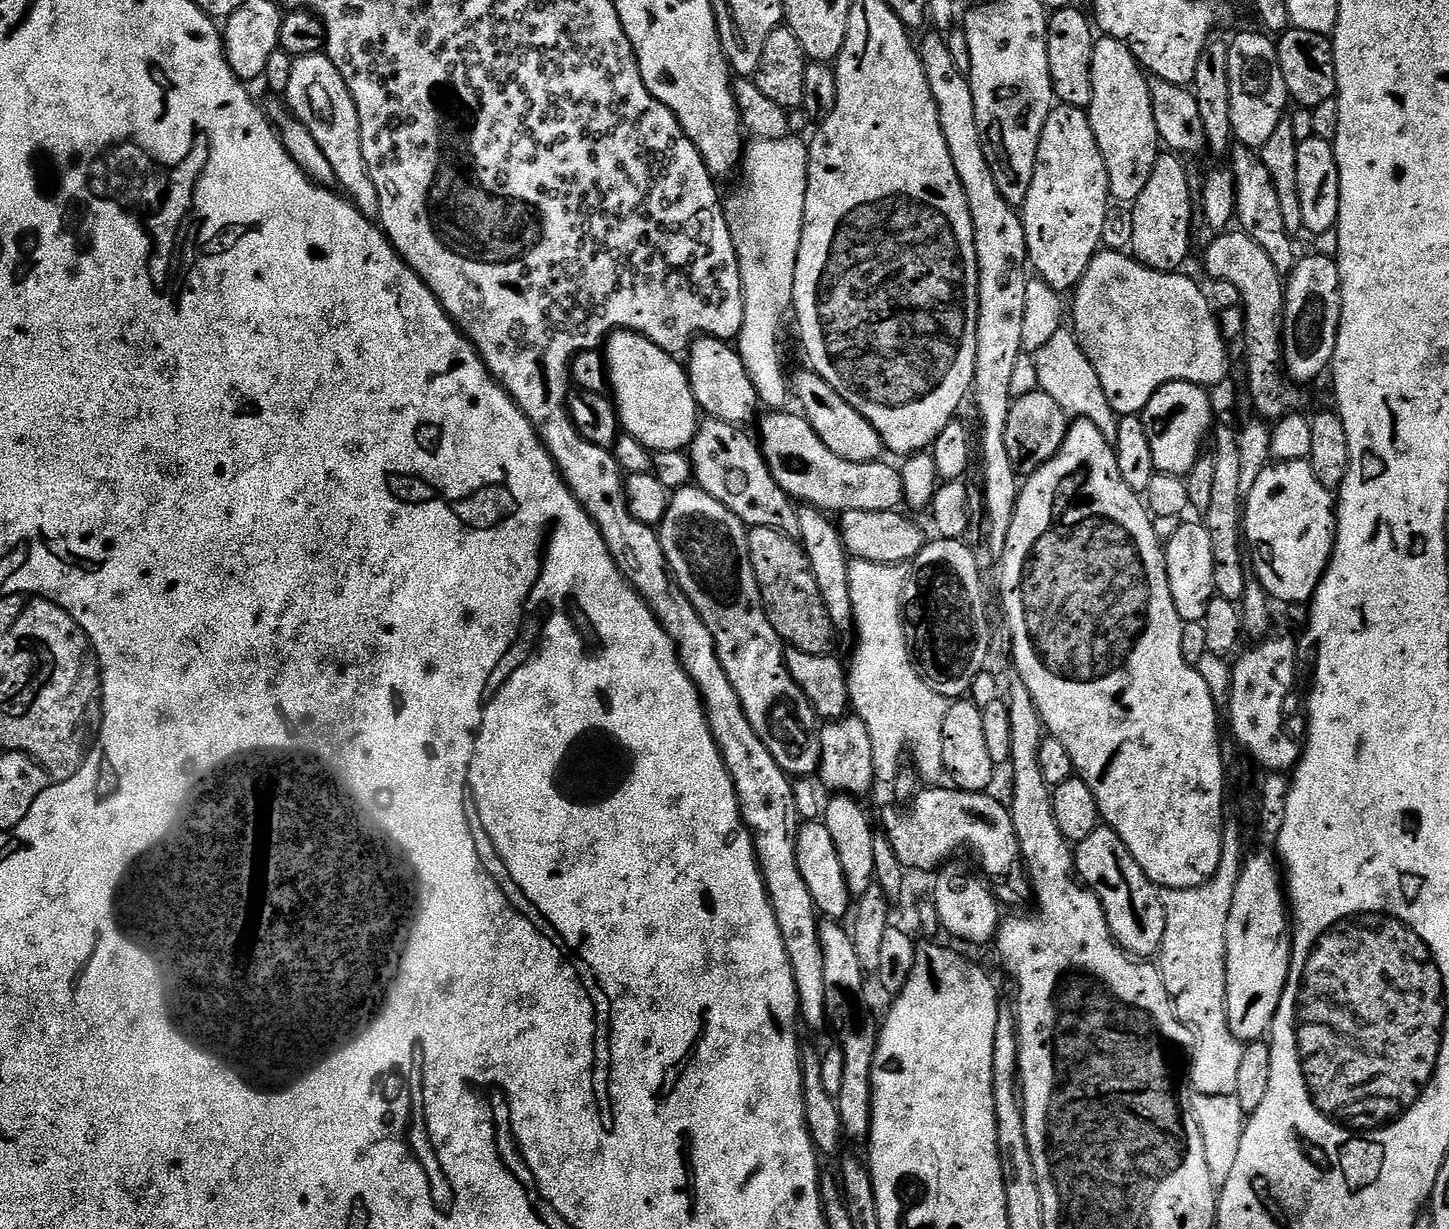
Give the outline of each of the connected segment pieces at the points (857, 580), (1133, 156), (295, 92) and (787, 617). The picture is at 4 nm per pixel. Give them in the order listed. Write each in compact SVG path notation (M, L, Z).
M852 558L848 570L856 623L856 653L852 656L852 668L850 664L847 669L848 698L851 711L870 730L874 774L881 785L891 785L902 767L904 751L908 751L919 779L928 786L939 785L946 776L942 762L942 722L950 700L926 686L908 651L904 616L900 612L908 568Z
M1101 35L1092 45L1092 101L1088 121L1094 130L1098 150L1106 162L1108 190L1113 201L1131 205L1142 194L1150 170L1162 154L1158 126L1154 126L1154 106L1146 75L1134 54L1122 42Z
M327 55L293 59L286 103L289 110L306 126L306 130L314 134L314 142L322 146L322 154L326 154L330 166L334 166L336 184L346 193L347 199L356 205L363 216L379 217L378 190L374 190L374 182L362 158L358 110L354 106L354 98L350 98L350 90L346 90L346 82L342 82L342 74L338 74Z
M748 528L748 553L760 587L760 602L770 618L770 626L774 626L781 640L788 648L797 648L806 654L829 655L833 651L832 647L835 646L837 637L832 630L830 614L826 614L826 606L822 606L822 594L818 594L818 582L814 582L814 570L810 570L810 562L800 549L799 543L791 540L786 534L778 534L778 530L773 528Z

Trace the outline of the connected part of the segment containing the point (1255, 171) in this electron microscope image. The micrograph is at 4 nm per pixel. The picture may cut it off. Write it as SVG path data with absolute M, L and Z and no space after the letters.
M1236 146L1231 149L1230 171L1236 183L1235 223L1239 231L1246 233L1262 250L1266 250L1270 262L1281 272L1287 274L1296 267L1298 253L1292 245L1293 233L1286 230L1286 222L1282 219L1282 206L1278 202L1278 190L1274 190L1274 178L1270 178L1270 170L1262 162L1259 151Z

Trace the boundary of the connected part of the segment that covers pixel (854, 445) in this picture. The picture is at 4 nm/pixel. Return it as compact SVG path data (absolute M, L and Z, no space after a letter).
M805 370L794 376L794 396L800 399L803 415L810 422L810 426L816 431L816 436L838 454L846 462L870 462L871 460L879 461L880 452L885 451L884 443L880 440L878 430L836 393L817 372Z

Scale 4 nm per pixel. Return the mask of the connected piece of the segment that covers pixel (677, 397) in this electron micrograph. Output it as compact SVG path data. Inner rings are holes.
M617 330L608 339L604 341L602 345L602 355L604 357L604 363L608 365L608 387L610 389L611 399L616 405L616 415L620 417L621 429L625 432L629 432L634 438L638 438L638 442L642 442L642 446L646 446L649 452L655 454L662 450L674 450L675 452L684 452L685 449L691 445L693 438L696 436L697 427L702 419L701 413L696 407L696 399L694 394L690 390L690 382L688 381L688 374L683 363L680 364L673 353L662 350L654 342L650 342L645 336L640 335L638 332L630 332L627 330Z

